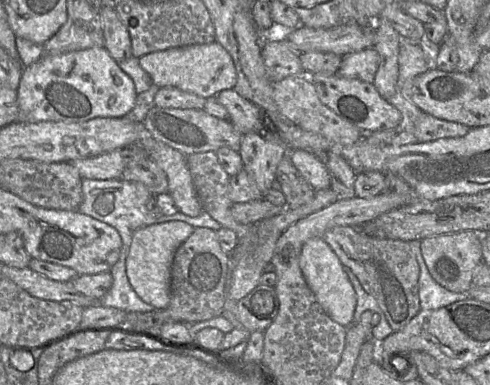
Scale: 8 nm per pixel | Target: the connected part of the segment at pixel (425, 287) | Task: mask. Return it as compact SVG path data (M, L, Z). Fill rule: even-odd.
M411 240L409 245L419 265L419 289L418 295L420 299L421 310L436 310L457 301L462 301L469 298L467 292L452 292L440 284L438 284L429 273L427 265L420 249L421 240Z

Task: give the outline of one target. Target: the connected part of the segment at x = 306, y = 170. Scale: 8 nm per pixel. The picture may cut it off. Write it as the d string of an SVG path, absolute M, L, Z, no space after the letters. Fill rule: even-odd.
M289 150L289 157L295 168L314 191L330 187L331 178L327 167L309 150Z

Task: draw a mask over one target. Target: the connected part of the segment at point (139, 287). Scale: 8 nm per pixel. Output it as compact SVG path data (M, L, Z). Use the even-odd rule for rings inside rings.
M168 221L136 230L126 258L126 273L137 295L154 310L165 309L171 299L171 267L175 252L194 232L186 222Z

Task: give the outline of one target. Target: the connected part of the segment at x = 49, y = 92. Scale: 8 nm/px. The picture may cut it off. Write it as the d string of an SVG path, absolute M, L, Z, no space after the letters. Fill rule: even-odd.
M94 47L62 54L44 55L35 63L24 67L17 89L18 122L85 122L94 118L121 118L135 106L137 93L133 80L103 47Z

